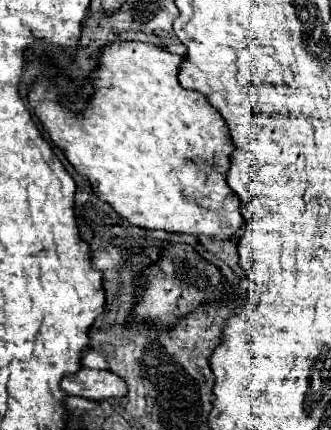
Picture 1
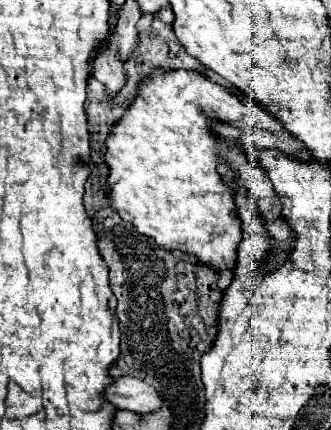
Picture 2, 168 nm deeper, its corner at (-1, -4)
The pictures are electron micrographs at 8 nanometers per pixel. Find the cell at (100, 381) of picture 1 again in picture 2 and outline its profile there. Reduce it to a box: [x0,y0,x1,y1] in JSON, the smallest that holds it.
[107,376,163,414]

